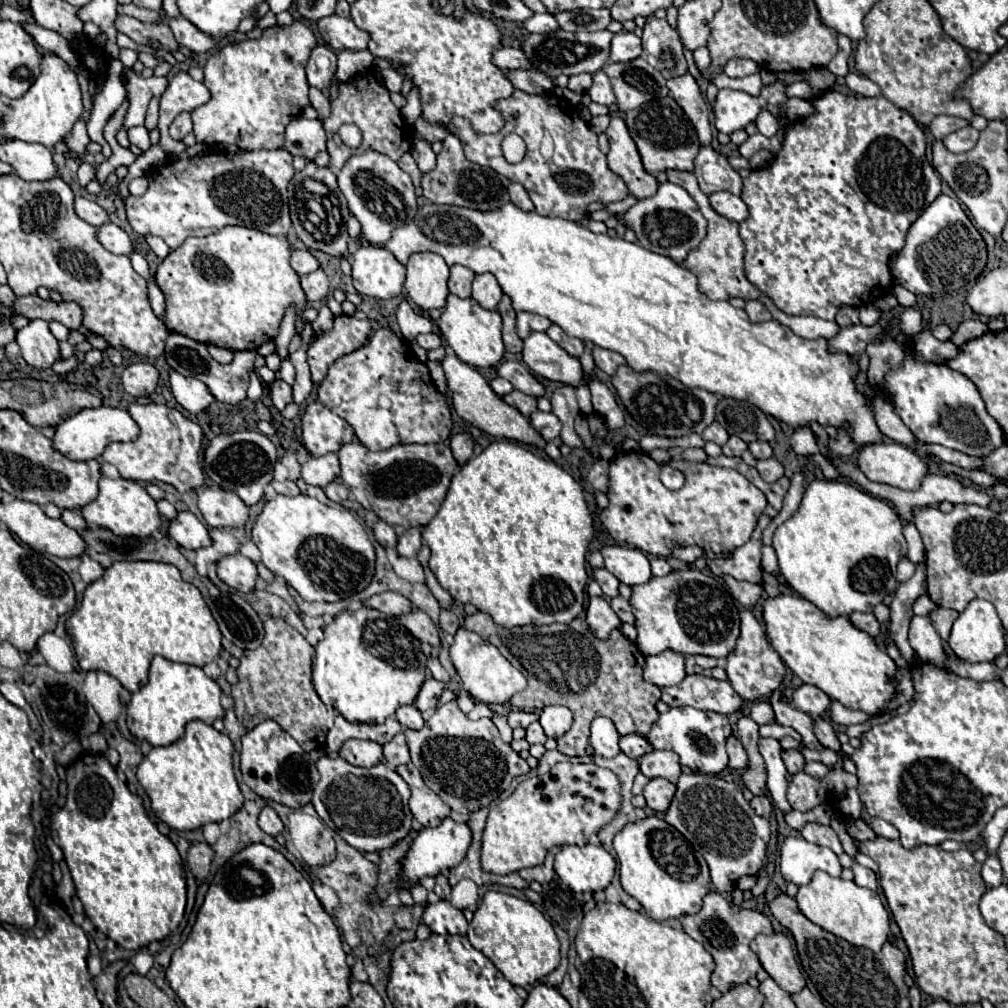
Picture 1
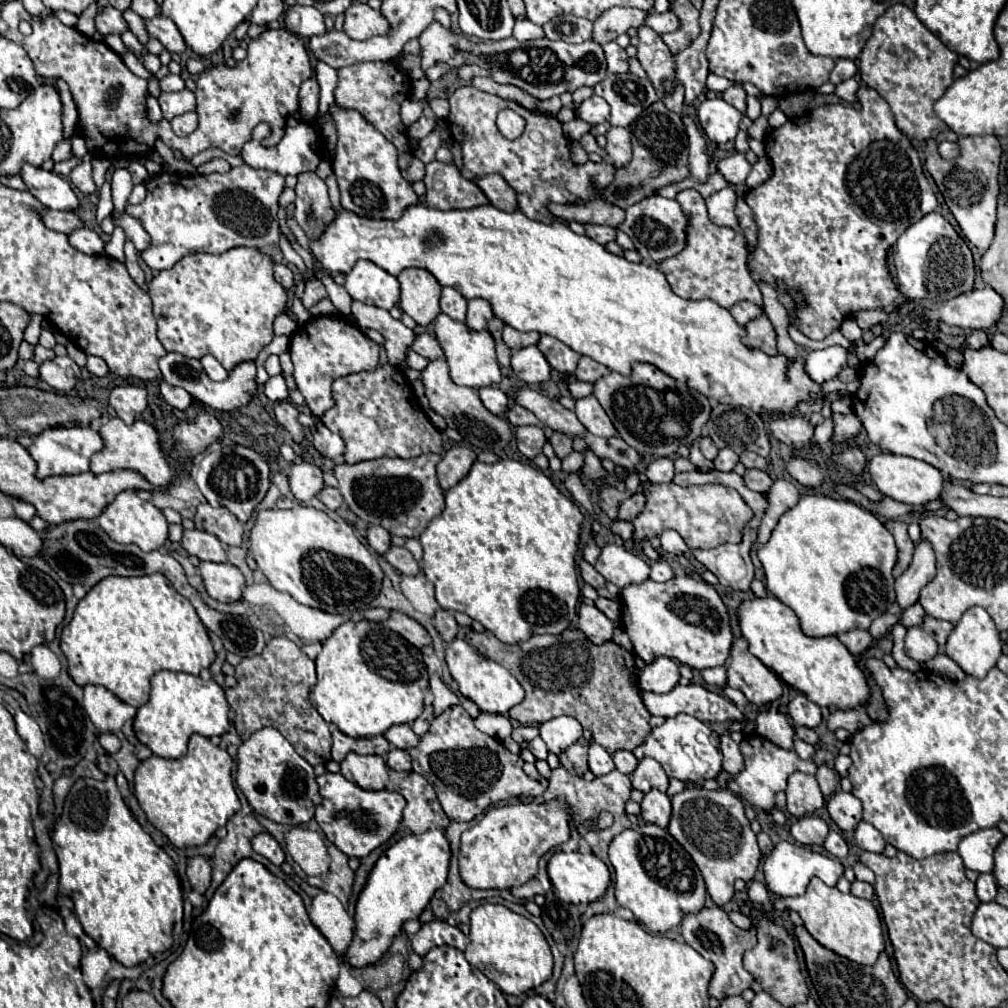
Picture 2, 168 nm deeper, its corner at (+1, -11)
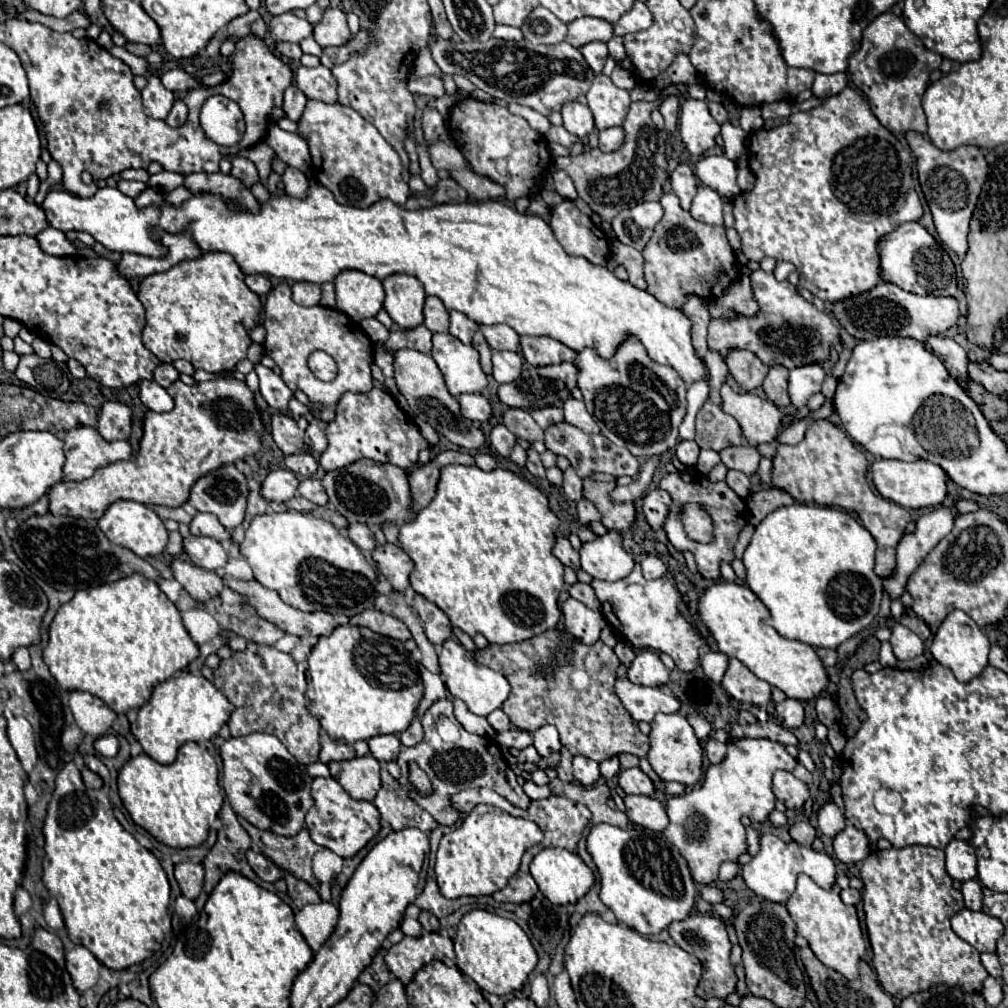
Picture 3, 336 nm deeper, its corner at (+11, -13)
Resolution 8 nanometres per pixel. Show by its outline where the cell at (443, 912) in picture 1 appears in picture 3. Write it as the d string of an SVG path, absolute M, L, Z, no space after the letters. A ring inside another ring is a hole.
M423 933L421 937L403 937L385 955L385 965L403 983L411 983L415 973L431 961L441 961L449 967L457 967L453 941L439 933Z

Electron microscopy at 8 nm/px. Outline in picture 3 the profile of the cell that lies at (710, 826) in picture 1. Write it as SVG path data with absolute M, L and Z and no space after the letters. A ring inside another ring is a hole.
M739 739L739 741L727 741L727 755L719 765L709 765L705 773L705 783L701 789L693 789L691 793L683 793L677 797L671 797L667 801L667 815L669 815L669 827L663 831L663 835L679 849L679 853L687 859L689 869L693 873L693 879L697 883L711 883L717 879L719 865L723 861L735 861L741 853L745 853L745 833L741 825L741 817L747 815L751 821L765 823L769 819L769 813L775 809L775 795L771 791L771 777L777 769L793 769L797 765L797 759L791 757L781 743L767 741L767 739Z

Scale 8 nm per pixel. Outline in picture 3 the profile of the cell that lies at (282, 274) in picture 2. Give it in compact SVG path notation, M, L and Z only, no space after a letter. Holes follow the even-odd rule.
M247 275L245 283L257 295L267 295L271 291L271 281L267 277L251 277L251 275Z

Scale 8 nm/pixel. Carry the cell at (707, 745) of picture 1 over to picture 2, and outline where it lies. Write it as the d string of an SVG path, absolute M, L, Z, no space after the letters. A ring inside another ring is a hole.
M675 715L665 719L663 725L655 727L645 741L633 751L635 757L653 757L661 763L665 773L669 777L681 779L681 781L691 781L695 783L699 779L699 785L707 779L715 779L721 773L721 749L719 749L719 735L713 731L709 723L703 723L691 715Z

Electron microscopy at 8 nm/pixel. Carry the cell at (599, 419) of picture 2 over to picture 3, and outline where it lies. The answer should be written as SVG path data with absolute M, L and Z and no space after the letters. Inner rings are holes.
M569 397L563 405L563 411L565 411L565 421L567 423L571 423L575 427L581 427L585 433L599 433L599 427L593 421L593 417L587 413L583 401L577 401L577 399Z

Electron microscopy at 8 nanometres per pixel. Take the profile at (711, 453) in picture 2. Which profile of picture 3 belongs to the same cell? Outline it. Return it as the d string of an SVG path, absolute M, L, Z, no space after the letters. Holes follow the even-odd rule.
M679 441L677 449L675 449L675 457L683 463L683 465L695 465L699 455L699 447L695 445L695 441Z

